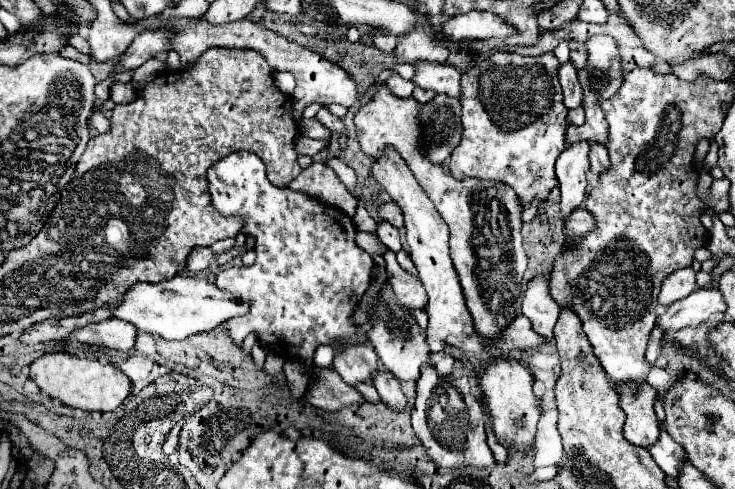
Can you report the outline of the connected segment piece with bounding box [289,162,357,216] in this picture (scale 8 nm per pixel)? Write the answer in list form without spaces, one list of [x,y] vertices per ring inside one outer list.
[[[313,162],[309,168],[305,168],[291,184],[291,190],[297,192],[305,192],[311,194],[315,198],[321,198],[325,204],[339,208],[341,212],[345,212],[347,216],[355,214],[355,198],[349,194],[349,190],[339,182],[339,178],[335,176],[335,172],[325,166],[325,164],[317,164]]]

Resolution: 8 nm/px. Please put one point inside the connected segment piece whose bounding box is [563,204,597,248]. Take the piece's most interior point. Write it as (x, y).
(579, 223)

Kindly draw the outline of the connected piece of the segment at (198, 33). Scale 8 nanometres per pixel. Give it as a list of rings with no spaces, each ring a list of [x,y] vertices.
[[[173,18],[161,26],[173,26],[177,30],[175,40],[173,40],[173,50],[177,50],[181,54],[181,68],[193,66],[199,60],[199,56],[203,52],[207,52],[209,48],[229,48],[229,50],[255,50],[269,62],[269,66],[275,72],[279,72],[279,70],[293,72],[296,79],[296,89],[292,95],[295,100],[292,104],[295,122],[301,120],[303,110],[313,102],[317,102],[317,104],[337,102],[341,106],[351,106],[357,98],[355,82],[337,64],[325,60],[317,52],[311,52],[311,50],[307,50],[295,42],[289,42],[287,38],[251,22],[251,20],[237,20],[237,22],[213,26],[213,24],[205,24],[205,22],[191,20],[191,18]]]

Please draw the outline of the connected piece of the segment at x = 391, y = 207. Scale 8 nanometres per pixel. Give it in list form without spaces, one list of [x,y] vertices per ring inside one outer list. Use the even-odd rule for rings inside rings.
[[[387,202],[385,206],[381,206],[379,208],[379,214],[381,214],[381,220],[387,220],[387,222],[391,222],[395,228],[403,228],[403,212],[401,212],[401,208],[395,204],[395,202]]]

